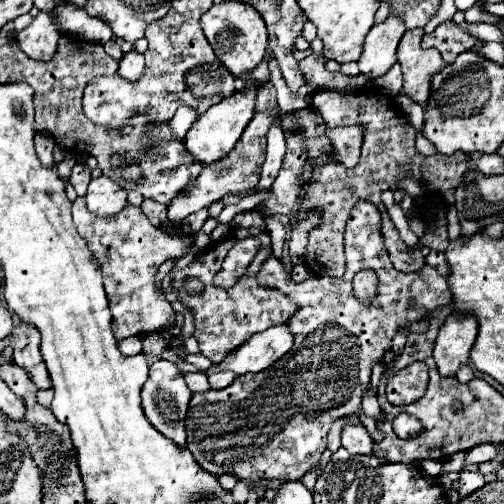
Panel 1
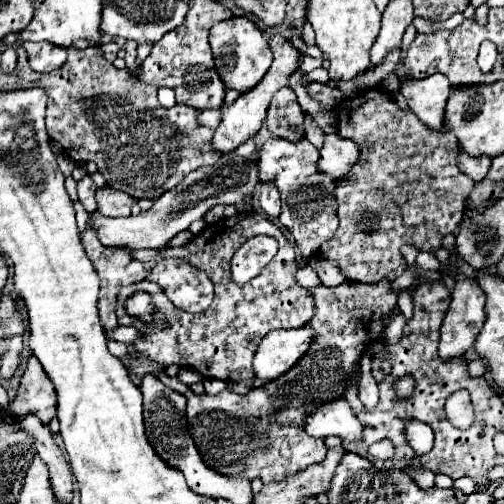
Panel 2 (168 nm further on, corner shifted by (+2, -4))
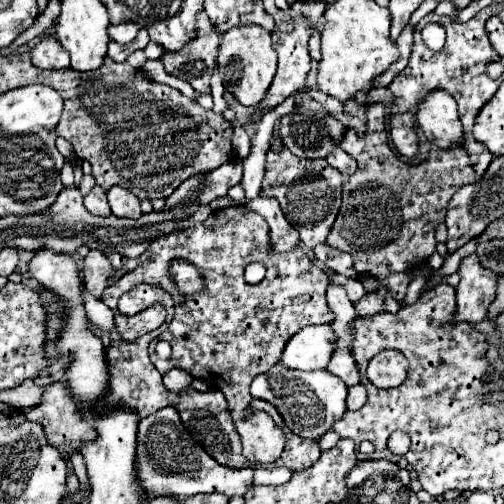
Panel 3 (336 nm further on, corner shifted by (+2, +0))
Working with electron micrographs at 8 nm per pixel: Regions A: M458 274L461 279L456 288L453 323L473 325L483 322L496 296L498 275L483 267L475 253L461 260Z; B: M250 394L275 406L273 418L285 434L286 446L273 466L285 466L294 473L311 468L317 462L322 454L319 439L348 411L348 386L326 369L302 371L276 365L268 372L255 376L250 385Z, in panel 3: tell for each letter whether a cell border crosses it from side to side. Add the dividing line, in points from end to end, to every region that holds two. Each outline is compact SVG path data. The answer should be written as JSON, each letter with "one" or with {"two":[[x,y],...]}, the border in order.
{"A":"one","B":{"two":[[276,407],[284,424],[296,435],[317,441]]}}

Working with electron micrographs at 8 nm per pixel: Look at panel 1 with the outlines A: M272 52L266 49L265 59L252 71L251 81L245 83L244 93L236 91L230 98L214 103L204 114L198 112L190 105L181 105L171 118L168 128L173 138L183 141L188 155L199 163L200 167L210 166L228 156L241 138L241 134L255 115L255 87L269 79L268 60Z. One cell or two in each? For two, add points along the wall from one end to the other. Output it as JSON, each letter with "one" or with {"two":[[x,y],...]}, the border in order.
{"A":{"two":[[200,114],[187,129],[183,140]]}}

